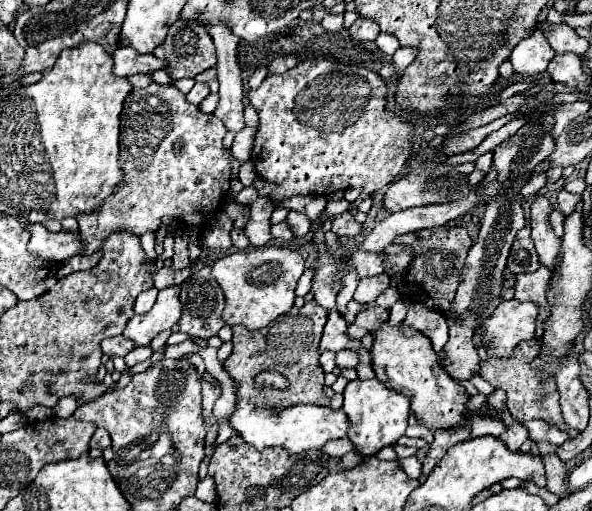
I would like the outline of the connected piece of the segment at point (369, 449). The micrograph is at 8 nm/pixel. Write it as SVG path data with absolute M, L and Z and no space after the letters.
M356 379L350 381L344 389L344 405L342 411L350 417L350 431L348 437L354 443L354 447L370 457L374 455L378 449L386 447L386 445L394 445L398 441L398 437L404 435L406 427L408 427L408 415L410 415L410 399L404 397L402 393L396 393L392 389L388 389L382 381L378 379Z

